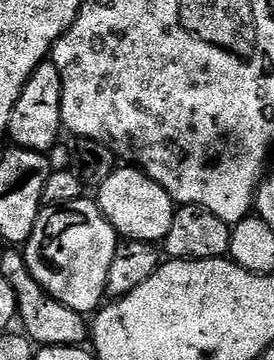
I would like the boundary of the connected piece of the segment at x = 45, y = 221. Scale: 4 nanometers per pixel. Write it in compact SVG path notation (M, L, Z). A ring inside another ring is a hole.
M83 196L61 206L44 206L22 253L30 276L43 290L66 308L88 316L105 301L106 276L110 276L117 241L116 230L104 219L99 202Z

